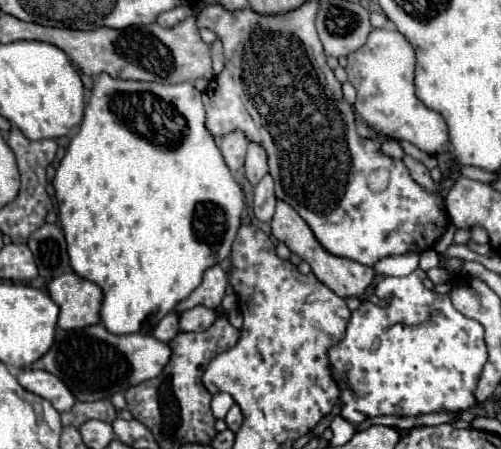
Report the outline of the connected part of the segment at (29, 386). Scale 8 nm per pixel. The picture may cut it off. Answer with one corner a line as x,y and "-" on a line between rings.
22,370
22,372
18,372
16,378
18,378
18,382
20,382
20,386
24,390
42,396
58,412
66,412
74,404
72,392
68,392
68,388
62,384
62,380
52,376
50,372
44,372
44,370

